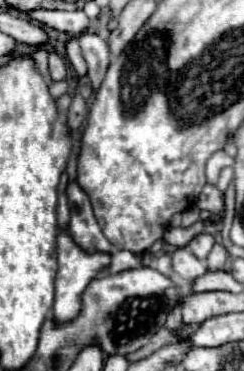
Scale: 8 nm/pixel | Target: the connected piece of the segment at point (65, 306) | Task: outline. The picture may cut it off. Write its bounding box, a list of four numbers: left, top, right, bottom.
[53,231,111,323]

